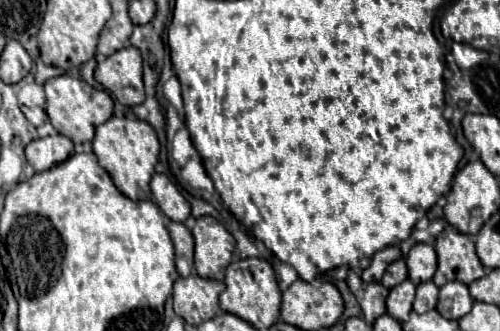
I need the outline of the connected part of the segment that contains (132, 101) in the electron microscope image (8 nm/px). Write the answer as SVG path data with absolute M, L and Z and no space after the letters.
M133 46L121 48L99 62L95 68L95 80L123 106L137 106L145 100L141 54Z

